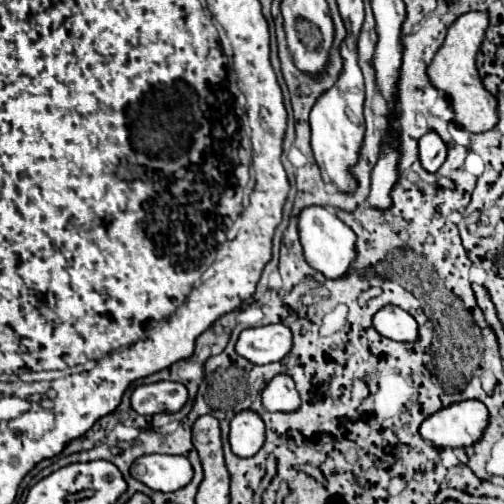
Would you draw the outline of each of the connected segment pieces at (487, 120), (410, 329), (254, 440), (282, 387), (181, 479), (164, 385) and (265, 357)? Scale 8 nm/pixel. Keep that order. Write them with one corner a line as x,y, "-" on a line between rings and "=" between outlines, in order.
470,11
462,17
458,17
452,27
448,29
448,35
444,39
444,45
434,55
432,65
428,67
428,77
436,89
446,91
446,95
452,99
452,107
456,111
456,123
472,133
482,133
488,129
494,129
498,123
498,99
482,85
482,79
476,69
476,53
482,45
482,37
488,29
488,13
486,11
=
386,305
374,315
374,329
392,341
418,341
416,319
408,311
394,305
=
254,411
238,413
230,423
230,445
238,457
254,457
264,445
264,421
=
276,375
262,391
262,405
272,413
294,413
300,403
302,399
288,375
=
144,455
134,461
130,473
150,489
164,493
186,487
194,477
190,461
178,455
=
158,381
136,387
130,401
132,401
132,409
140,415
176,413
186,405
188,389
182,383
=
264,325
246,329
240,333
236,343
238,355
252,361
254,365
266,365
284,359
292,349
292,331
282,325

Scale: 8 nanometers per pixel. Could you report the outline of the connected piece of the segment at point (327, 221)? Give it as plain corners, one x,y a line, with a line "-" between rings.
326,207
302,209
298,231
300,231
302,247
304,247
304,257
310,267
320,271
328,279
346,277
356,257
356,233
344,221
340,221
334,211
328,211

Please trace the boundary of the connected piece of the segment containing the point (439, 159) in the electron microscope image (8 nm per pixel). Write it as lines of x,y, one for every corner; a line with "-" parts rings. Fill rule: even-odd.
430,131
418,141
418,147
420,147
422,167
430,173
436,173
446,159
446,149
448,149
446,143
438,137
436,131

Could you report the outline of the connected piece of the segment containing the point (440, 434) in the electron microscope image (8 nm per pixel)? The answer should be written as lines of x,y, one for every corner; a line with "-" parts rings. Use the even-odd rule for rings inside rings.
460,401
430,415
420,425
420,435
436,447
470,447
478,443
490,423
490,413
480,401

